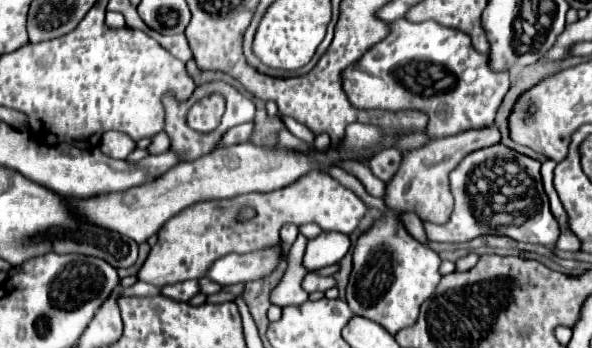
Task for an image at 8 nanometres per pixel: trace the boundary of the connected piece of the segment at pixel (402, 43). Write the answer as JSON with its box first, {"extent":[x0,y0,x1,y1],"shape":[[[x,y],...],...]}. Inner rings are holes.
{"extent":[343,20,509,138],"shape":[[[395,20],[391,24],[391,34],[375,44],[357,64],[349,66],[343,72],[343,88],[347,92],[347,98],[357,108],[381,108],[381,110],[401,110],[401,108],[413,108],[429,114],[427,132],[431,138],[443,138],[451,136],[469,128],[485,128],[493,124],[497,108],[503,102],[503,96],[509,90],[509,72],[497,72],[489,64],[487,54],[479,54],[469,34],[457,30],[457,28],[445,28],[437,24],[435,20],[427,22],[409,22],[409,20]],[[465,70],[471,70],[471,80],[465,78]]]}

